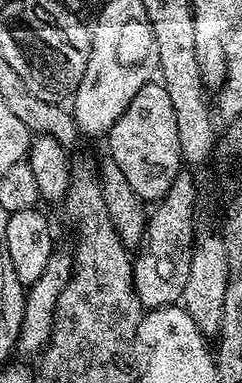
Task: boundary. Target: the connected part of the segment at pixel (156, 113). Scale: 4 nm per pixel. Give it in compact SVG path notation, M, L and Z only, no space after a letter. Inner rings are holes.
M151 81L132 97L128 109L124 109L122 116L112 125L108 132L110 139L109 158L114 160L119 169L128 177L128 185L138 194L139 199L143 201L157 201L163 199L167 193L179 182L178 170L184 167L182 150L180 149L180 137L176 129L176 109L172 109L172 97L168 97L168 89L158 81Z

